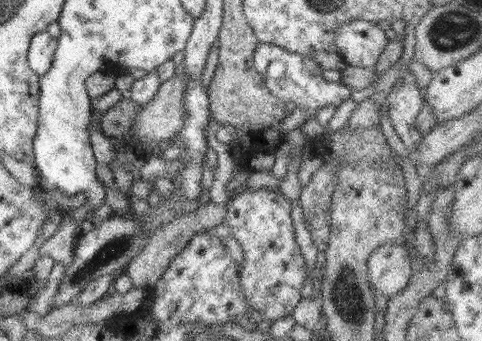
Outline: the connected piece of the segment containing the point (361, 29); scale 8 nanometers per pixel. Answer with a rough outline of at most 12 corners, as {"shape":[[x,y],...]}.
{"shape":[[376,23],[338,25],[335,46],[343,60],[374,65],[389,41]]}

